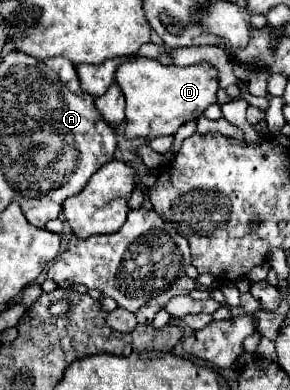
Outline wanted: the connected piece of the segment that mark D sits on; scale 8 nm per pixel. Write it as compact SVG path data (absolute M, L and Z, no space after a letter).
M137 57L131 61L121 61L115 71L115 83L125 95L125 137L127 139L155 139L159 135L175 135L177 129L191 119L197 119L205 109L217 103L217 71L207 65L187 65L187 67L165 67L159 61Z

